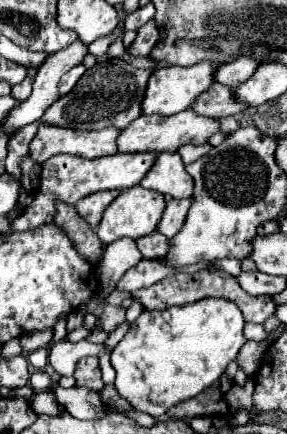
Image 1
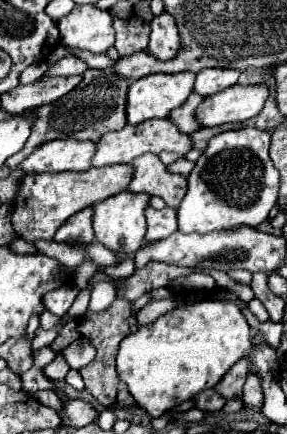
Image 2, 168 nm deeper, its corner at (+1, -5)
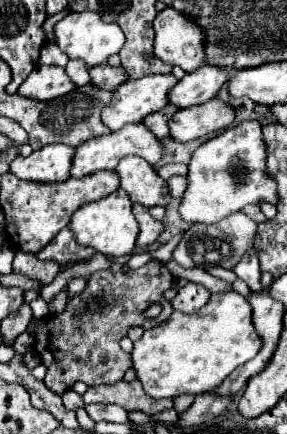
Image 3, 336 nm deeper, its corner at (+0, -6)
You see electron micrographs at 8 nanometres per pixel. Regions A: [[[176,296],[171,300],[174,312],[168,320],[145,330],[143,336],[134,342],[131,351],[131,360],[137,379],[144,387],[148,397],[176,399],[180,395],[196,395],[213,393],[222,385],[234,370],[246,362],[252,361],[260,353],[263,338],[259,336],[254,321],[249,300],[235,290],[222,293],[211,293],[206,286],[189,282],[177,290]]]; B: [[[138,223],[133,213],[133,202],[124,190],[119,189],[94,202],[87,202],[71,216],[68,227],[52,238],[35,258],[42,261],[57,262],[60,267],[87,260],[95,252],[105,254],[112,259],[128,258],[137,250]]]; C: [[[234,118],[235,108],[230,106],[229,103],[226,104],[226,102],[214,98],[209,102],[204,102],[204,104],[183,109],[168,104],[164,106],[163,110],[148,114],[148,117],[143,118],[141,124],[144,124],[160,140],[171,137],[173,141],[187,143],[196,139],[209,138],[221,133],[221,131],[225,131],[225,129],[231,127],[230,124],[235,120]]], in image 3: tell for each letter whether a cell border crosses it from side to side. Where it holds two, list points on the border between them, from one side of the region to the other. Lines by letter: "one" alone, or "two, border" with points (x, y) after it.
A: two, border (211, 293), (207, 301), (196, 311), (175, 311)
B: two, border (69, 226), (73, 237), (81, 245), (90, 246), (95, 251)
C: two, border (179, 109), (168, 121), (169, 136)

